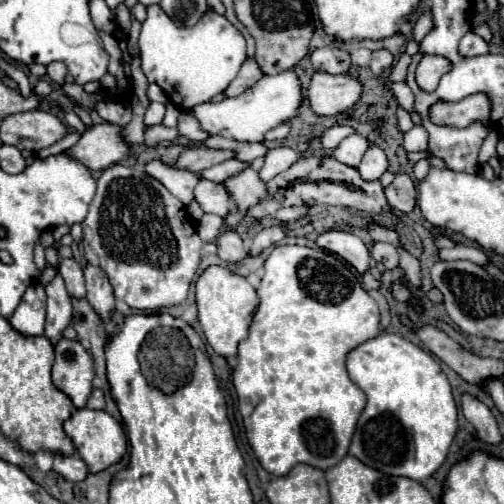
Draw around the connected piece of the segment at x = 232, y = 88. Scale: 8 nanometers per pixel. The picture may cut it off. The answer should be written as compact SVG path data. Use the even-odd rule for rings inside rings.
M246 58L246 62L242 64L238 76L232 80L232 84L224 90L226 96L240 96L244 90L248 90L256 80L260 80L260 76L264 76L264 72L260 72L260 66L256 64L256 58Z

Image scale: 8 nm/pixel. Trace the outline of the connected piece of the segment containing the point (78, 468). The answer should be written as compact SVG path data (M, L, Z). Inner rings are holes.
M54 454L54 470L70 482L80 482L88 474L88 466L84 464L84 460L80 460L78 454L72 454L72 456Z

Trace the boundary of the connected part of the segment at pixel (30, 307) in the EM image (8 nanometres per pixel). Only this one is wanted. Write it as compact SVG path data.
M32 284L24 296L20 306L14 310L10 324L24 336L40 336L44 334L46 324L46 294L40 284Z

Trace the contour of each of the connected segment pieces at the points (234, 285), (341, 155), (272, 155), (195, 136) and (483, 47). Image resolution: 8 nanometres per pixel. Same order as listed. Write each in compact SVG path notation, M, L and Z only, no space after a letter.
M212 264L196 280L196 306L202 332L214 352L230 360L236 358L236 346L246 338L248 324L258 306L258 294L252 284L244 276L234 274L230 268Z
M354 134L354 136L348 136L348 138L344 138L340 142L340 146L334 150L334 158L340 160L340 162L344 162L344 164L348 164L348 166L356 168L360 164L360 160L362 160L364 152L370 146L372 144L370 144L368 138L360 136L360 134Z
M272 148L272 150L268 150L268 154L266 154L266 164L264 164L260 176L268 182L268 180L272 180L276 174L284 172L284 170L286 170L292 162L296 162L298 158L300 158L300 154L298 154L296 150L292 150L292 148Z
M182 110L180 112L180 118L178 118L178 130L182 136L186 136L188 140L196 142L196 140L206 140L210 134L206 134L200 126L198 126L198 120L188 112L188 110Z
M468 32L468 34L460 40L458 52L460 52L460 56L464 56L464 58L482 56L482 54L488 54L488 44L486 44L480 36L476 36L474 32Z

